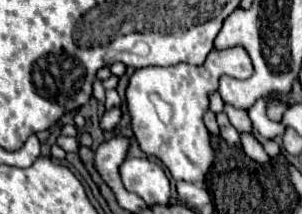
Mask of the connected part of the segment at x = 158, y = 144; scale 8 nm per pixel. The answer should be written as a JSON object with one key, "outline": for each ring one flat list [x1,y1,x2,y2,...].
{"outline":[[243,47,213,49,205,63,196,67,186,63,172,67,143,67,129,79,125,99,133,135,141,151,157,157,171,171,173,179,201,183,213,163,211,135,203,123,203,115,209,109,209,93,217,91,221,75,237,79,253,75,253,63]]}

